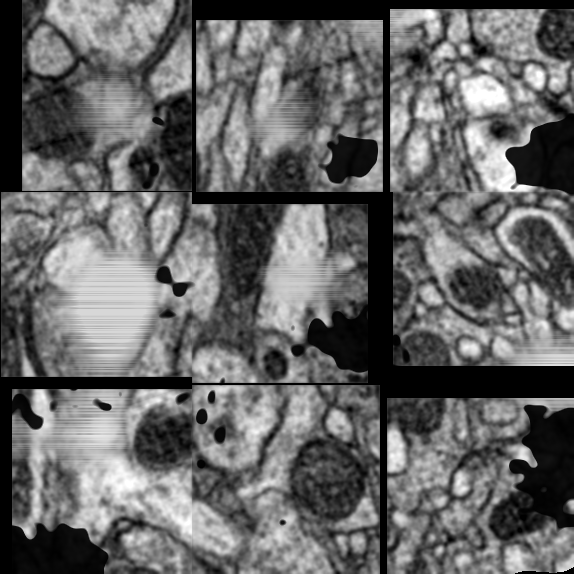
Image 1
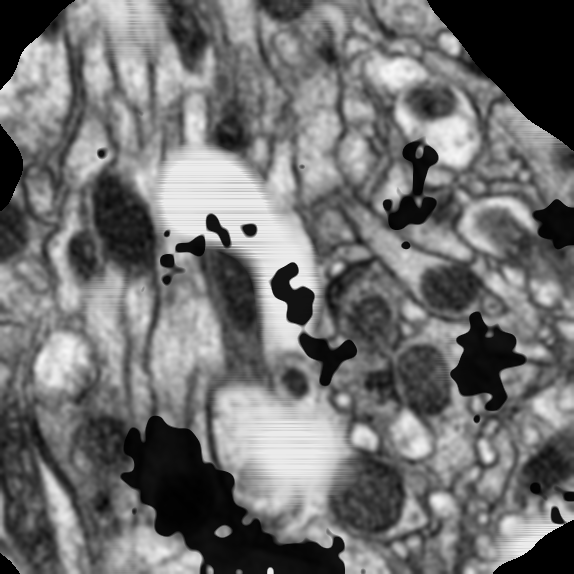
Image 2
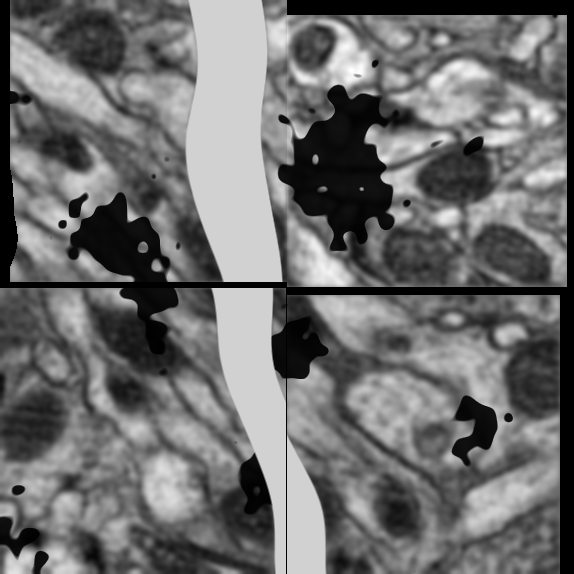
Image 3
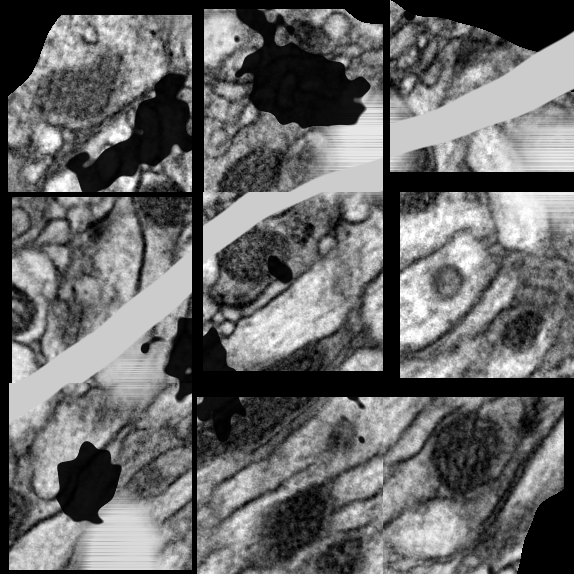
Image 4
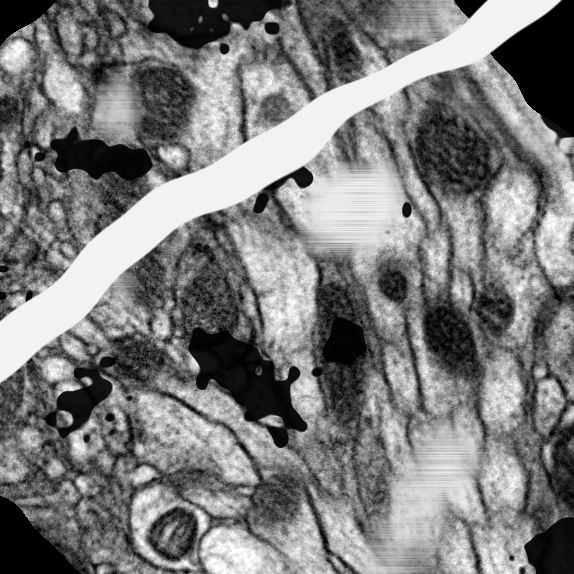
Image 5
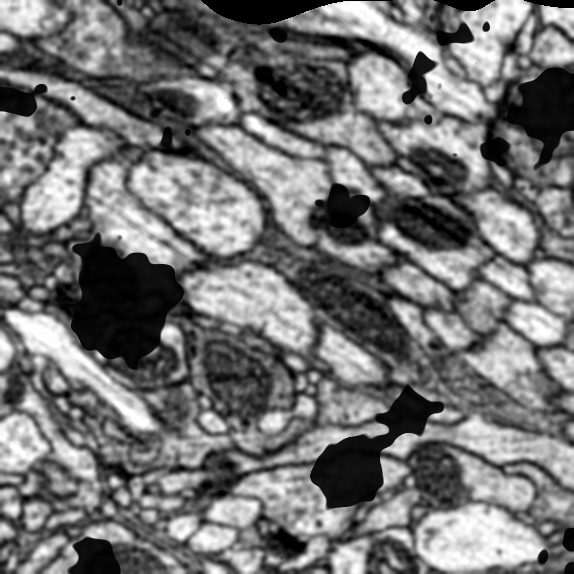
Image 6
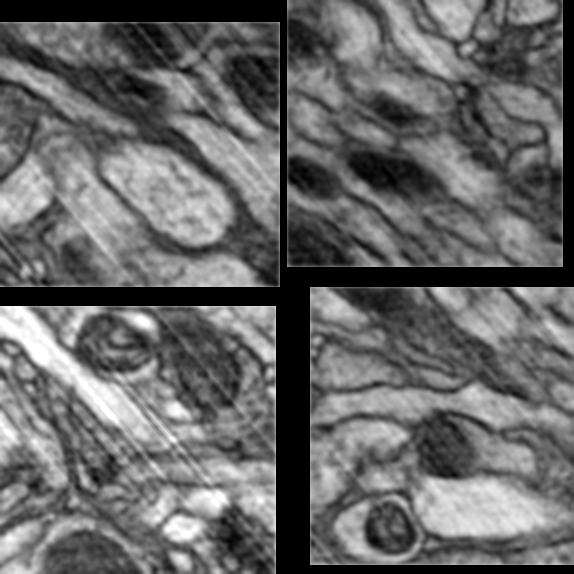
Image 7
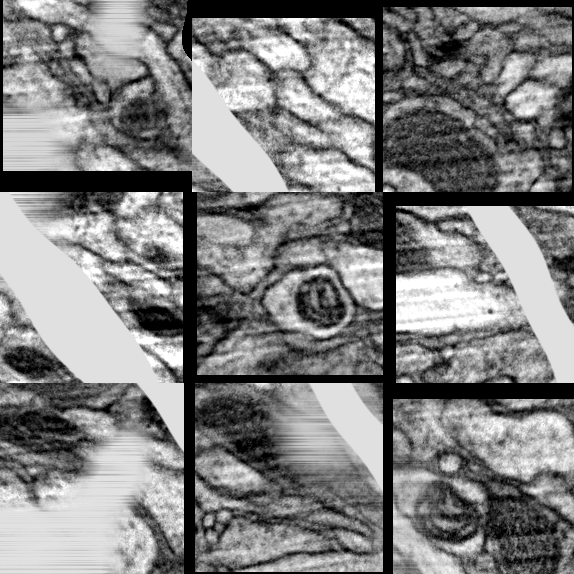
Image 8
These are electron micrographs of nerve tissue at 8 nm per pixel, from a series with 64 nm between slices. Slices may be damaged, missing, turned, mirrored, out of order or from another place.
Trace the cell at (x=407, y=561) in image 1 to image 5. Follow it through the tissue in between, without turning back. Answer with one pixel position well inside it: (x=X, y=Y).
(x=72, y=37)

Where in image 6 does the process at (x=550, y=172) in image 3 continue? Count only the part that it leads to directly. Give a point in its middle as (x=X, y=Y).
(x=198, y=479)

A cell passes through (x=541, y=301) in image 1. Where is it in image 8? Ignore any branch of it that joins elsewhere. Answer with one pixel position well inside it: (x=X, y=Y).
(x=528, y=101)

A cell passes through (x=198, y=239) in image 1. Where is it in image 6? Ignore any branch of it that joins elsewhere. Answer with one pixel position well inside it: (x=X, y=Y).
(x=293, y=187)

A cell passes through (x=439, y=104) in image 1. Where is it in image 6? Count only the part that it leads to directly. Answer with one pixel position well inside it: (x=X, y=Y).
(x=394, y=513)

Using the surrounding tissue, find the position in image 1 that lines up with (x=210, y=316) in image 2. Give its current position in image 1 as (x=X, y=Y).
(x=211, y=277)

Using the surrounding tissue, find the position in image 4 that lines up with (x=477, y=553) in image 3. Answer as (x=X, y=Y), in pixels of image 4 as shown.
(x=564, y=241)

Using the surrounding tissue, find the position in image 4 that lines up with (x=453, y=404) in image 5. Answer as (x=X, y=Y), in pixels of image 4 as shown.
(x=245, y=540)

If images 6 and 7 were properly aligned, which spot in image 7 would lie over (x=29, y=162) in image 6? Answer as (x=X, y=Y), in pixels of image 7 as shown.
(x=6, y=152)

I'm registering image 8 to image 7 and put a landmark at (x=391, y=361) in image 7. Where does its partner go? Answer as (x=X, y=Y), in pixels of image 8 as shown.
(x=307, y=528)

